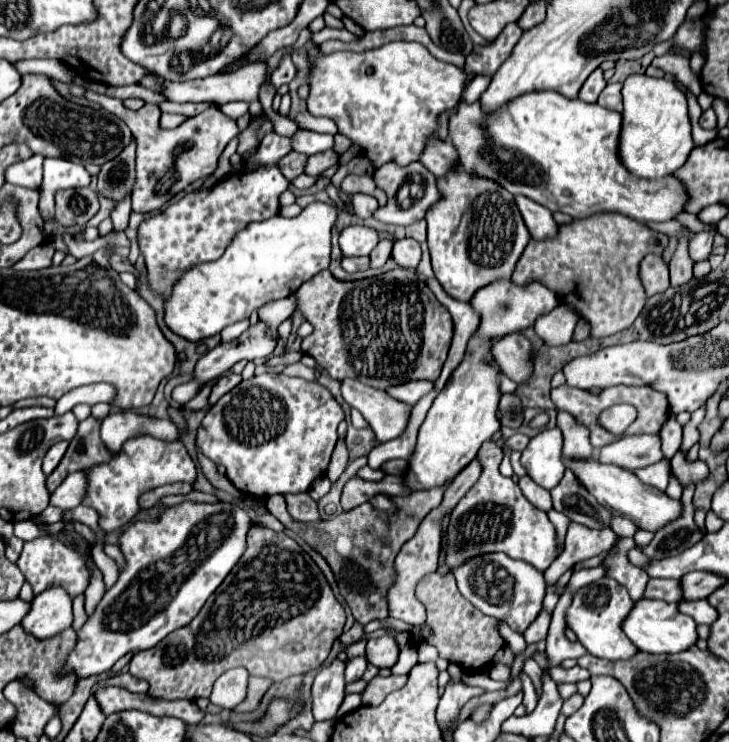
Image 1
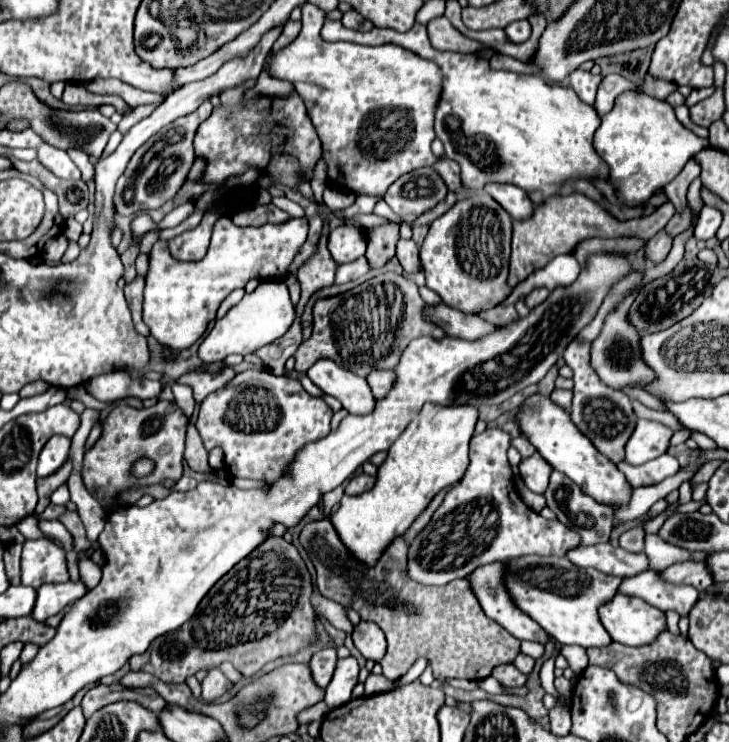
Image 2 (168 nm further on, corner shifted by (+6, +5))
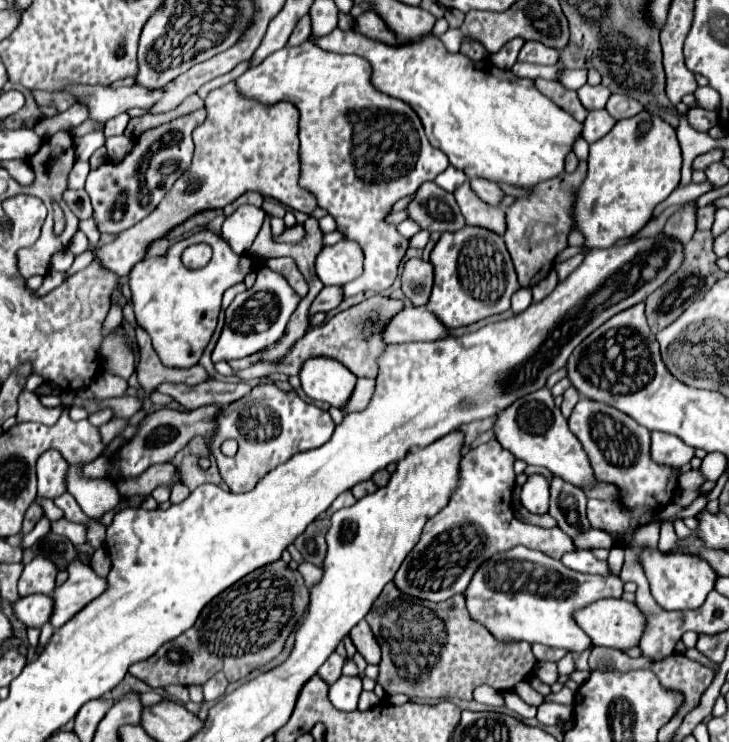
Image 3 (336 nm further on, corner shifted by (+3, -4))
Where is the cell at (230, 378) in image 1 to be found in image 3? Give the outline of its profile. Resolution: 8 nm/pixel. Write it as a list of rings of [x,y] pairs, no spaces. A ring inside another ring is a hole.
[[[205,380],[201,384],[195,386],[187,386],[187,384],[161,384],[157,386],[157,392],[169,394],[173,396],[185,410],[195,410],[201,406],[223,406],[223,404],[231,404],[233,400],[239,400],[241,396],[245,396],[251,390],[251,386],[247,382],[223,382],[223,380]]]

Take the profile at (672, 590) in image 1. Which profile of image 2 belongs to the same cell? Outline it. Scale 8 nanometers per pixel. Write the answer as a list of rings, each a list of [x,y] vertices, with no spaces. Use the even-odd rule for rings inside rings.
[[[686,561],[686,563],[676,563],[668,569],[662,571],[662,577],[670,583],[684,583],[684,585],[692,585],[696,587],[700,593],[704,593],[706,589],[710,589],[712,585],[712,575],[706,567],[706,563],[694,563],[694,561]]]

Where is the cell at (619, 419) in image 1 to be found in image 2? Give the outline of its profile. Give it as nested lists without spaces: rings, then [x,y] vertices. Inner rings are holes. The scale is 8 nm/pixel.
[[[572,341],[564,351],[564,361],[574,371],[574,399],[572,399],[572,411],[570,417],[574,425],[594,443],[594,447],[606,455],[612,463],[626,461],[624,459],[624,445],[630,439],[634,427],[636,427],[636,415],[630,403],[630,397],[622,391],[614,391],[608,385],[604,385],[594,369],[588,363],[590,355],[590,343],[578,343]]]

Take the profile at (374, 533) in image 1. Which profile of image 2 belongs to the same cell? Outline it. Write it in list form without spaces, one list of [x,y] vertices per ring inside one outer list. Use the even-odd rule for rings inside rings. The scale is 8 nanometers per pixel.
[[[328,519],[312,521],[304,525],[300,531],[300,545],[306,549],[310,561],[316,567],[318,575],[318,589],[324,597],[334,599],[342,605],[348,605],[360,613],[362,619],[374,621],[386,635],[388,639],[388,651],[382,657],[382,675],[388,681],[396,681],[402,675],[408,673],[408,669],[414,665],[416,659],[426,657],[428,663],[432,665],[432,673],[436,681],[446,681],[446,679],[472,679],[472,681],[482,681],[490,677],[492,669],[502,665],[502,663],[512,663],[516,655],[520,653],[520,639],[510,635],[502,625],[498,625],[494,619],[486,617],[482,611],[474,591],[470,591],[470,581],[468,579],[456,579],[444,587],[424,587],[408,577],[406,571],[406,551],[408,545],[404,539],[396,539],[382,559],[378,561],[376,567],[364,567],[362,563],[354,561],[346,547],[340,543],[332,523]]]

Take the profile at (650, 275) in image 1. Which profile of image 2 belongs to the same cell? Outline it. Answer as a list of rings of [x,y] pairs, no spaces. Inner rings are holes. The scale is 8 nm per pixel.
[[[664,229],[664,231],[658,231],[658,233],[648,241],[648,245],[646,245],[646,255],[648,255],[648,259],[652,259],[652,263],[660,263],[662,259],[666,259],[668,251],[672,249],[672,241],[674,241],[674,237],[668,235],[666,229]]]

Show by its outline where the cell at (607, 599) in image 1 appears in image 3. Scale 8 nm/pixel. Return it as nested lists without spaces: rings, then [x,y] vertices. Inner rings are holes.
[[[517,546],[501,556],[493,556],[489,564],[481,564],[465,590],[469,614],[493,630],[497,640],[539,642],[567,652],[585,652],[591,638],[575,622],[575,612],[601,600],[621,598],[623,582],[619,576],[581,574],[543,552]]]

